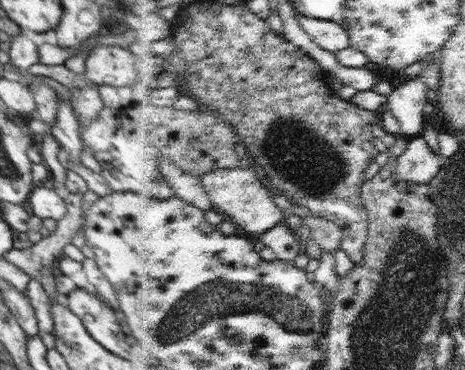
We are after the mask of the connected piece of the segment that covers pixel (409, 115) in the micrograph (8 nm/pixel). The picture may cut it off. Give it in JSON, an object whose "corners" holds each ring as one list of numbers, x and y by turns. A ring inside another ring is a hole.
{"corners":[[417,77,395,89,389,96,386,110,392,112,400,122,401,135,412,138,422,135,427,125,424,108,430,102,428,99,430,90,424,80]]}

